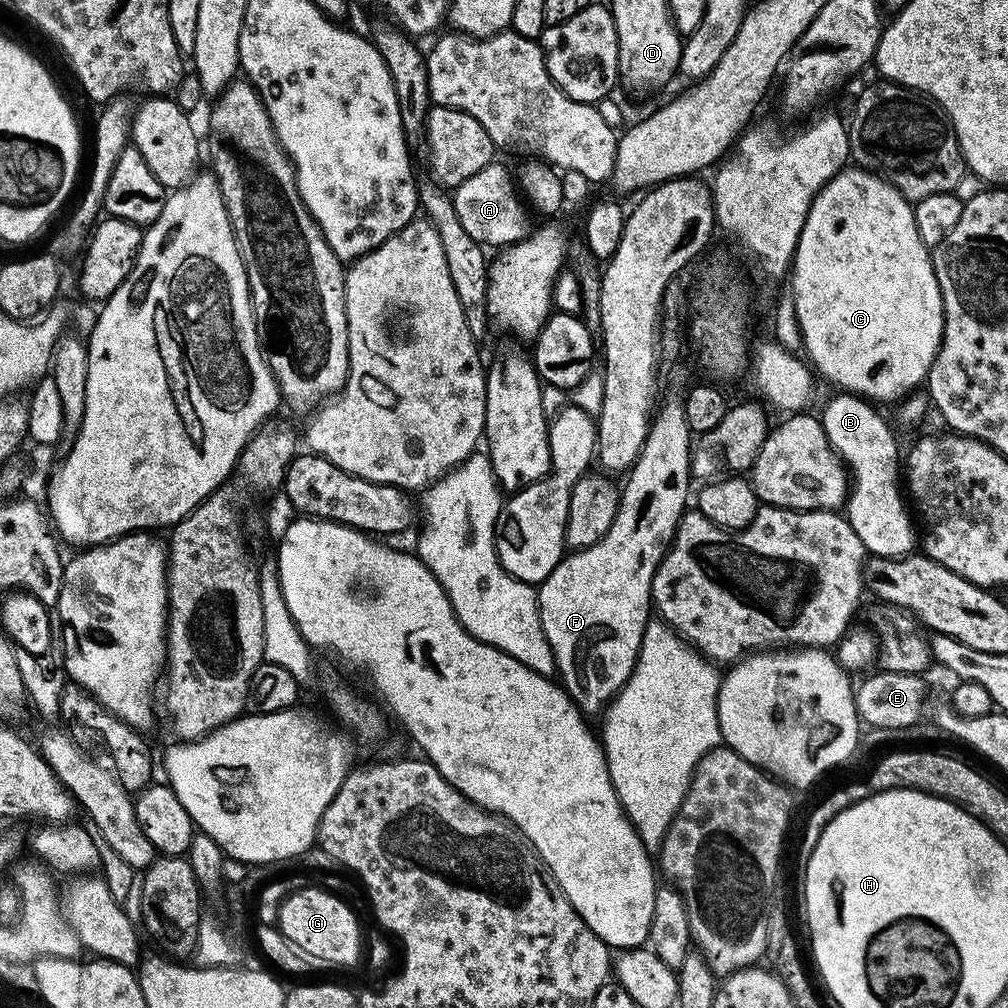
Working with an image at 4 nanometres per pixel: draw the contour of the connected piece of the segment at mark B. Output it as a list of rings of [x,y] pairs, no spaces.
[[[852,393],[834,395],[820,413],[819,422],[849,473],[851,486],[844,504],[845,517],[869,555],[894,558],[909,555],[915,549],[916,528],[910,524],[912,518],[902,491],[898,442],[875,405]]]

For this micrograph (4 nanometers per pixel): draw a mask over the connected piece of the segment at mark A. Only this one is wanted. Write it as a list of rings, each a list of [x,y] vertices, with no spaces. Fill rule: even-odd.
[[[498,160],[492,161],[453,189],[452,201],[459,222],[465,227],[470,238],[474,238],[480,245],[488,248],[490,246],[505,248],[527,239],[530,225],[524,210],[525,205],[521,200],[513,174],[511,176],[507,168]]]

